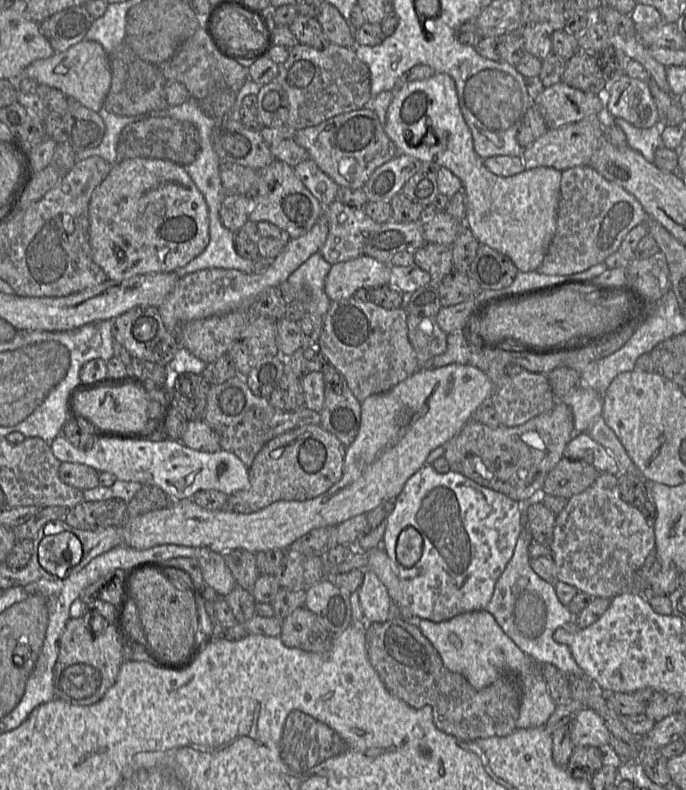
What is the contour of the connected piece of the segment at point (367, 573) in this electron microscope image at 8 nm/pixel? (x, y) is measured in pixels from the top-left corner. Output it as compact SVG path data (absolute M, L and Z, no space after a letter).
M364 569L363 582L357 593L365 616L365 624L402 618L399 607L388 594L388 589L373 571Z

